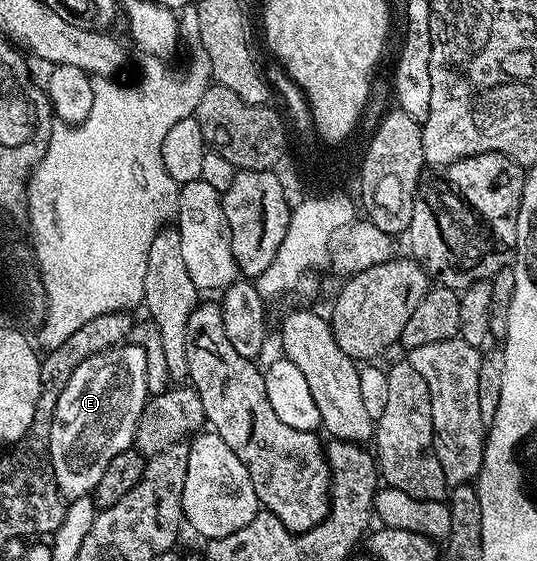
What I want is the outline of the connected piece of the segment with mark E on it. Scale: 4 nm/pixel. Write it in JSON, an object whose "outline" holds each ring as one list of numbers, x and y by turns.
{"outline":[[131,342,87,357,71,373,57,398,49,450,57,488,66,500,92,496,111,457,119,457,121,451,133,447,137,422,150,398,146,373,147,357]]}

